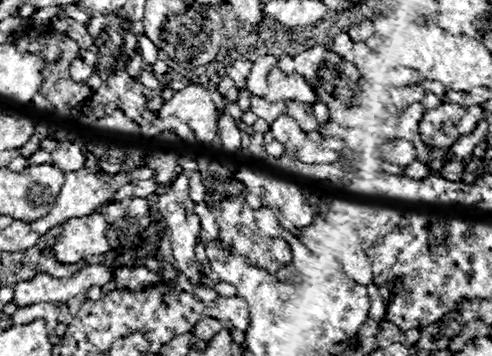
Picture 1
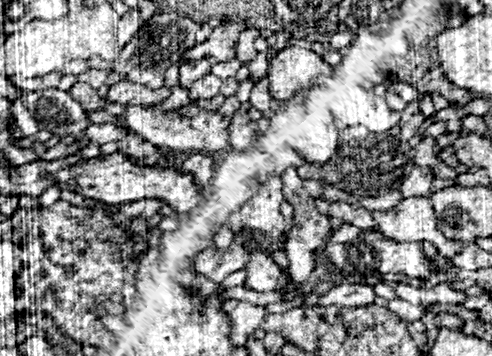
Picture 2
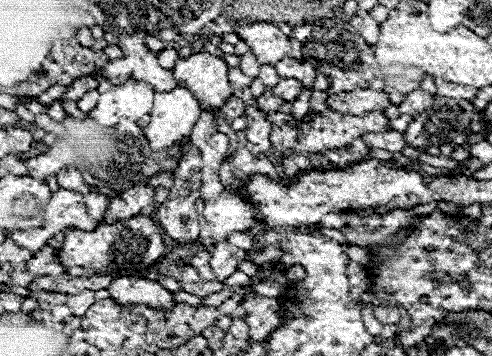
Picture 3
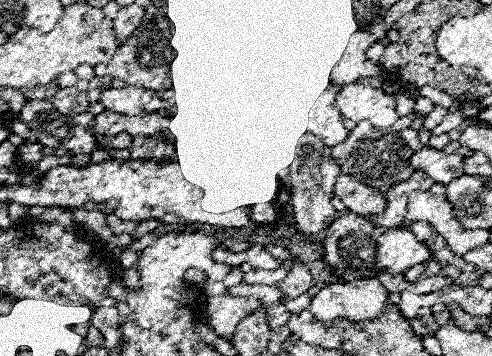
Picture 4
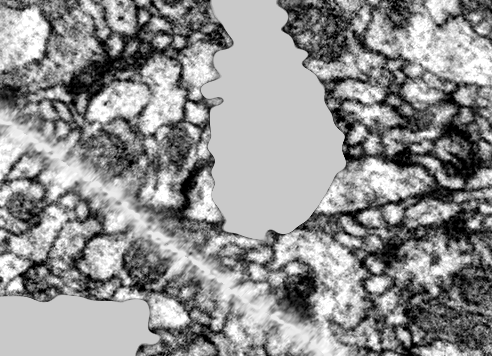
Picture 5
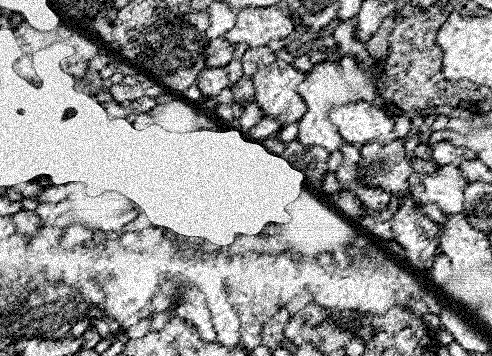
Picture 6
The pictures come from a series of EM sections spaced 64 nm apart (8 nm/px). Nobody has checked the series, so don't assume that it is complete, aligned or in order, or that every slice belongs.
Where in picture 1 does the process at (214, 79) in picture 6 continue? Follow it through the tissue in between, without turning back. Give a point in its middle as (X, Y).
(286, 131)

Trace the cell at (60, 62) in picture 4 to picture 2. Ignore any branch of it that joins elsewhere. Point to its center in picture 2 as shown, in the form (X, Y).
(88, 30)

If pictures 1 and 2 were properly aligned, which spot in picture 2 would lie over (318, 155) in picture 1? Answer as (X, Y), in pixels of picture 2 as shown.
(171, 115)

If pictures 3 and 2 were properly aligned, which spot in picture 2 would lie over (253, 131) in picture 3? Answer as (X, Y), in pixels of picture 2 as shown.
(245, 124)

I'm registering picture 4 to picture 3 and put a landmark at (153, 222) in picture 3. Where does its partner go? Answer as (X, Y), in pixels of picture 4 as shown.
(338, 222)

